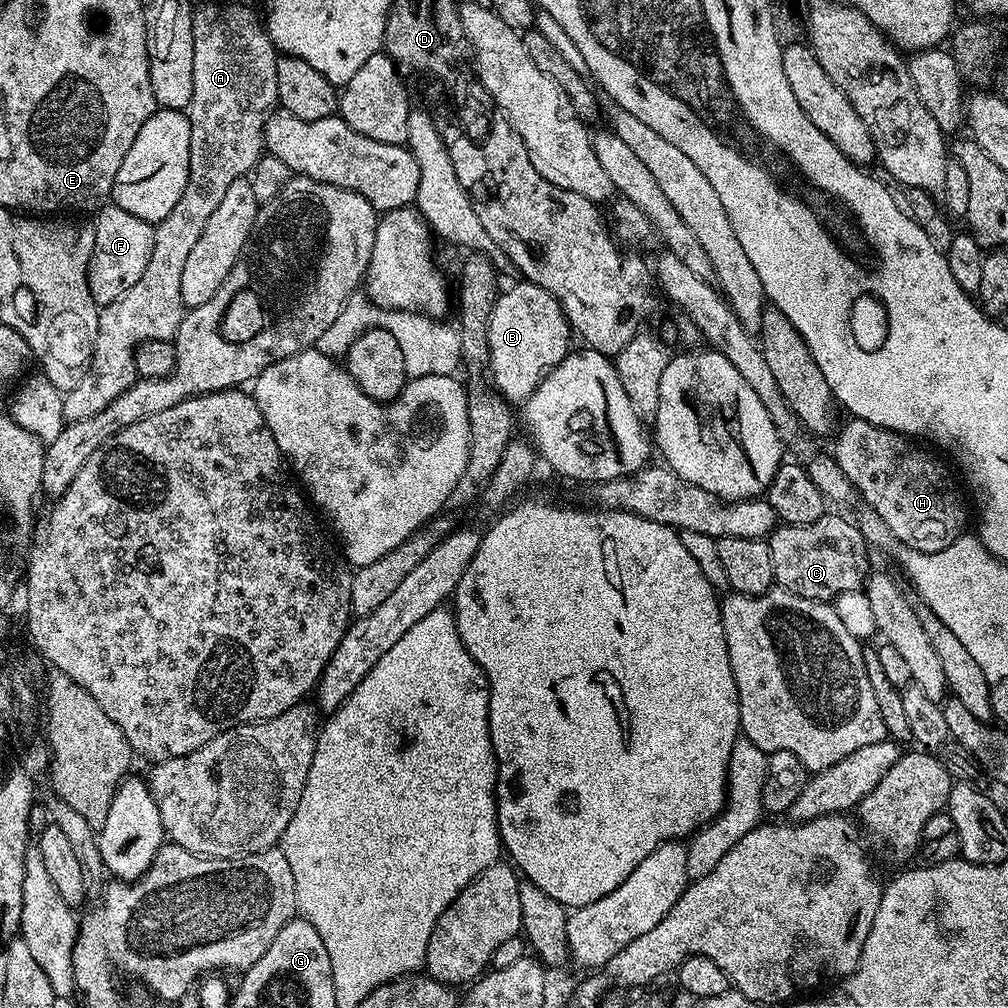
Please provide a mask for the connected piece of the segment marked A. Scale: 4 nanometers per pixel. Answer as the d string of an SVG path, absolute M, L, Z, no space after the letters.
M204 4L192 13L192 33L194 34L194 94L190 94L190 102L186 115L190 122L190 166L186 178L186 190L182 190L182 198L155 225L154 250L150 254L150 262L146 262L146 270L122 298L103 305L98 318L98 334L92 341L92 357L86 367L79 373L80 381L64 392L65 421L78 418L90 418L90 414L98 414L118 398L131 384L136 383L136 347L147 340L172 340L186 311L182 302L182 269L186 267L186 257L198 238L202 238L202 230L206 230L206 222L210 214L214 214L218 202L226 195L226 189L235 180L247 177L252 168L259 162L264 147L264 123L272 115L278 104L278 70L276 61L278 49L268 36L267 27L244 4Z

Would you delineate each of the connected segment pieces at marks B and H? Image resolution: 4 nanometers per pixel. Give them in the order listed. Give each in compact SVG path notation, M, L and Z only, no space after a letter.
M521 282L510 293L497 295L488 323L488 342L492 359L490 379L496 391L508 402L527 400L528 395L539 386L541 377L551 372L552 368L558 366L569 354L568 336L570 337L568 320L564 316L564 311L560 309L560 303L537 284Z
M855 418L847 422L840 433L835 433L836 464L849 479L855 495L860 495L859 499L886 522L897 545L919 552L937 552L965 535L968 512L942 461L935 460L903 432L891 432Z

